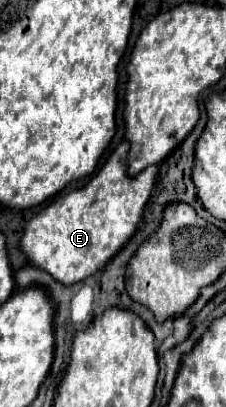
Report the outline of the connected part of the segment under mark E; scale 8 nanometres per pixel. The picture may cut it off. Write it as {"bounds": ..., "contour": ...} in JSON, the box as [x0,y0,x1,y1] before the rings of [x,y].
{"bounds":[19,141,159,285],"contour":[[[121,141],[85,187],[59,195],[49,207],[27,221],[19,249],[31,265],[47,271],[63,285],[73,285],[95,275],[129,241],[155,191],[159,167],[147,167],[129,179],[127,153],[129,143]]]}

